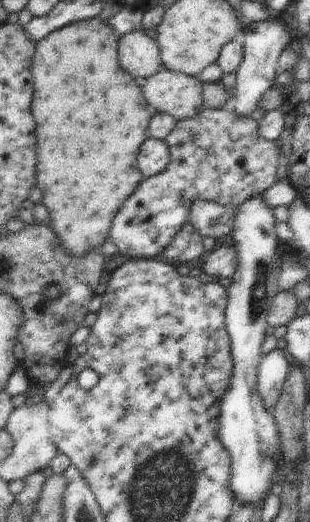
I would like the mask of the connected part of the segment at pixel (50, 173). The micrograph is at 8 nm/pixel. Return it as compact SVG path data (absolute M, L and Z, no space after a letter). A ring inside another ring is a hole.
M95 16L91 19L70 23L61 29L49 32L47 37L38 41L36 52L32 59L32 76L35 93L33 93L31 109L33 109L33 117L37 121L37 159L39 159L39 163L37 163L37 181L39 181L37 187L41 191L47 191L47 193L43 193L43 203L47 205L47 209L51 213L53 229L61 237L61 245L70 254L77 257L87 253L89 250L101 247L103 241L109 237L109 229L111 229L113 217L117 215L117 211L121 209L121 205L125 203L125 199L144 180L143 173L141 173L140 169L137 169L137 153L139 153L139 147L143 145L143 141L148 138L145 137L145 131L147 131L150 119L155 115L156 111L145 101L145 97L141 93L141 87L135 83L135 79L119 67L119 61L117 61L117 43L119 43L122 37L106 20L102 20L100 16ZM101 97L107 97L107 101L101 103L101 107L91 107L91 105L99 105L97 101L101 101Z

